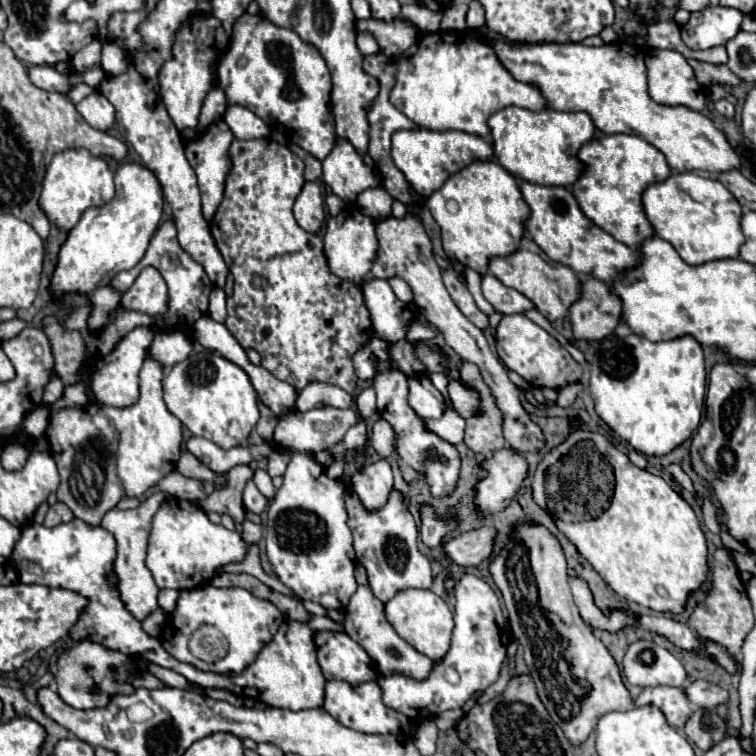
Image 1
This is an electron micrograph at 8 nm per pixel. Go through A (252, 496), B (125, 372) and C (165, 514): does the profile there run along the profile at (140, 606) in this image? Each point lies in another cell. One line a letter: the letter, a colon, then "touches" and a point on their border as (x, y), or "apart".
A: apart
B: apart
C: touches (147, 545)

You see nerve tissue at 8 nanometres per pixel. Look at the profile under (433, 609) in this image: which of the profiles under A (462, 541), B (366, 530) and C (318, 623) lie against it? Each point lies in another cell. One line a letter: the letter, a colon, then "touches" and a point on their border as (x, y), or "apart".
A: apart
B: touches (406, 589)
C: apart

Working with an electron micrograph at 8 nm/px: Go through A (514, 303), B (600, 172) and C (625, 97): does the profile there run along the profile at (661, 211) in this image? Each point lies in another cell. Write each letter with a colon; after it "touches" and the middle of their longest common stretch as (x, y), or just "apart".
A: apart
B: touches (642, 203)
C: touches (694, 171)

